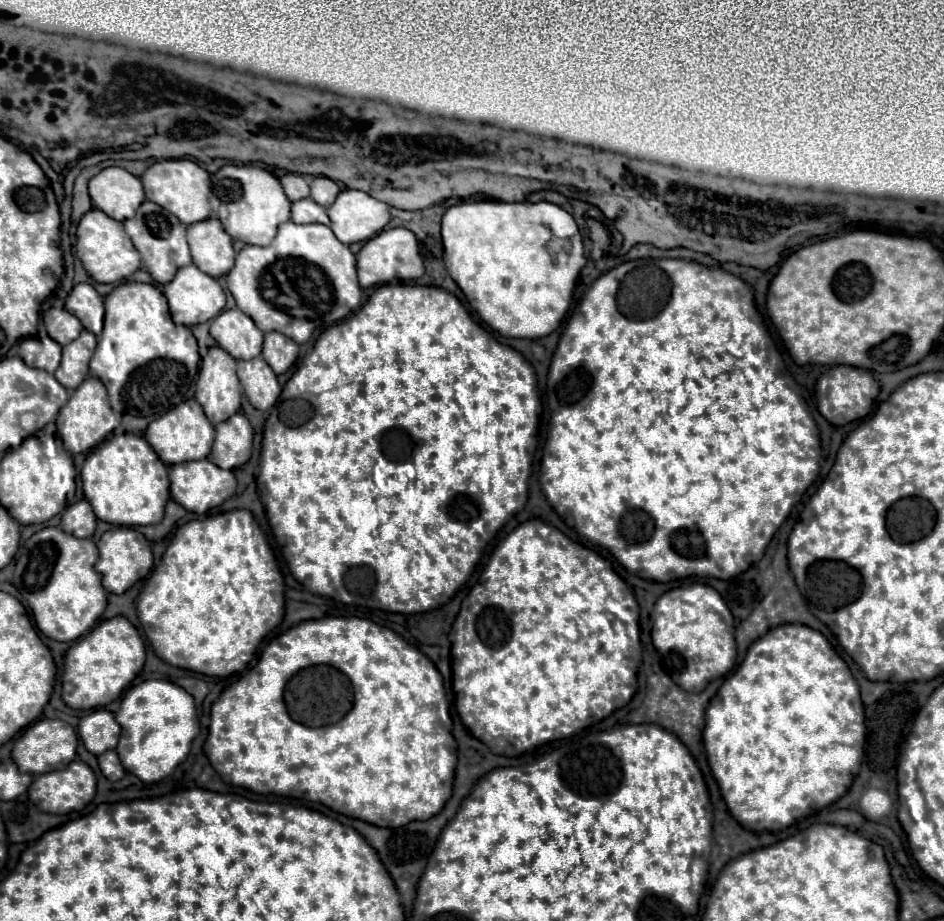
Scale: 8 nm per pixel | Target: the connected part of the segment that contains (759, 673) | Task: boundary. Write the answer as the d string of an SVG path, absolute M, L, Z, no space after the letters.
M806 625L774 627L750 645L742 665L712 697L702 739L732 817L752 833L786 829L840 799L858 775L866 743L858 683L820 631Z

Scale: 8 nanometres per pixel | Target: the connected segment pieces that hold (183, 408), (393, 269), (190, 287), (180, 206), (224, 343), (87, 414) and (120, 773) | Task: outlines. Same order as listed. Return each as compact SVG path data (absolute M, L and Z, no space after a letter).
M188 399L180 405L176 405L174 409L170 409L160 419L152 421L146 427L144 437L164 463L174 465L174 463L184 463L184 461L194 461L194 459L206 459L210 453L210 447L214 443L214 425L206 419L204 411L196 403L196 399Z
M404 227L386 229L378 233L376 237L368 239L364 247L358 251L356 259L358 259L358 281L360 281L360 287L364 289L372 285L410 281L410 279L418 279L424 275L424 263L418 251L418 241L414 233Z
M196 265L182 267L176 273L176 277L162 287L162 293L168 299L174 323L186 325L186 327L192 327L192 325L198 325L198 323L214 319L224 309L224 305L226 305L226 295L222 291L222 287L218 285L218 281L214 277L202 273Z
M166 159L152 163L144 175L140 177L144 185L146 199L152 203L158 203L172 215L176 215L184 225L192 225L196 221L208 219L212 215L210 209L210 173L202 169L196 161L190 159Z
M240 309L222 311L212 321L210 335L234 359L254 359L262 351L264 333Z
M88 377L68 399L66 407L62 407L62 411L58 413L56 419L56 427L58 427L58 435L64 441L66 451L70 451L72 455L76 453L86 453L88 449L96 447L98 443L102 443L121 422L121 415L114 413L110 403L108 403L108 395L106 395L106 387L102 385L100 379Z
M106 751L106 753L98 755L98 763L100 763L100 769L102 769L104 777L110 779L110 781L120 781L126 773L118 755L116 755L116 751Z

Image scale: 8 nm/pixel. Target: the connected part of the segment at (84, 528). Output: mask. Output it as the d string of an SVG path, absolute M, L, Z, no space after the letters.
M86 499L66 507L62 513L62 531L74 537L92 537L96 529L96 515Z

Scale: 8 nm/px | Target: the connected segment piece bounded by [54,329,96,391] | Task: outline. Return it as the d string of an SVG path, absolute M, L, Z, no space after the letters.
M82 331L78 339L62 349L62 361L54 377L70 391L74 391L88 375L88 363L96 349L96 337L90 331Z

